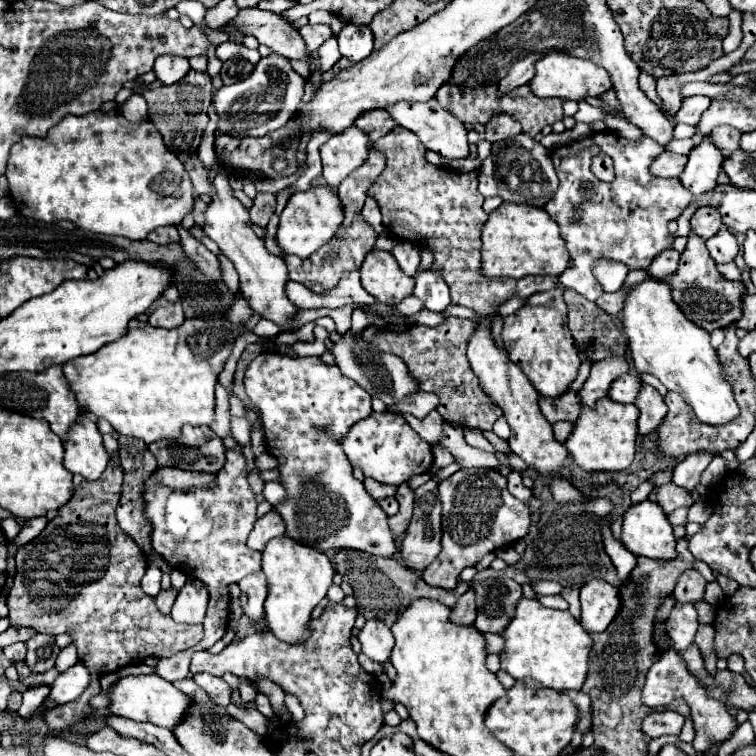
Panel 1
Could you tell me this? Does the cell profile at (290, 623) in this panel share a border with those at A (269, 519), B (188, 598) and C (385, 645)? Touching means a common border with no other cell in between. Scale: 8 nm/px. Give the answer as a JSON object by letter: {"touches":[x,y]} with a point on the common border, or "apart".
{"A":{"touches":[271,539]},"B":"apart","C":"apart"}

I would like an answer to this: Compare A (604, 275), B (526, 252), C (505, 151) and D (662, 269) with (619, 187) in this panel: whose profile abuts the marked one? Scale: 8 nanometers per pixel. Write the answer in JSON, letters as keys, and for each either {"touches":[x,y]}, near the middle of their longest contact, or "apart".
{"A":{"touches":[596,276]},"B":{"touches":[561,238]},"C":{"touches":[556,175]},"D":{"touches":[657,255]}}

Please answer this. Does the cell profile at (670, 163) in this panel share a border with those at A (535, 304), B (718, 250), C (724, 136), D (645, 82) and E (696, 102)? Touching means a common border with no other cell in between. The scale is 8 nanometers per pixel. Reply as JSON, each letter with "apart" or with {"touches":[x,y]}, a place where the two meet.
{"A":"apart","B":"apart","C":"apart","D":"apart","E":"apart"}

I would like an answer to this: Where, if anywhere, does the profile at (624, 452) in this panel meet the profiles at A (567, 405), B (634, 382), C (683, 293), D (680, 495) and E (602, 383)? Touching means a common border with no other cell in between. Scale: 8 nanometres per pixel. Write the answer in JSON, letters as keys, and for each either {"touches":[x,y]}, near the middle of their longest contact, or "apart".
{"A":{"touches":[579,415]},"B":{"touches":[618,401]},"C":"apart","D":"apart","E":{"touches":[594,402]}}

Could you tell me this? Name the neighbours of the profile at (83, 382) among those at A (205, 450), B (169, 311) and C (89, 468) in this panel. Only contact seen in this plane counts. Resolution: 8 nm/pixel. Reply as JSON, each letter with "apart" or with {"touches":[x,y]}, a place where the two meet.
{"A":{"touches":[181,432]},"B":{"touches":[166,327]},"C":{"touches":[89,414]}}

